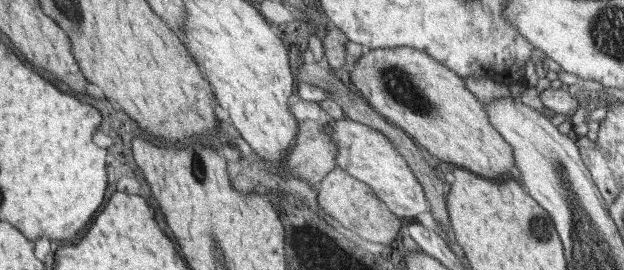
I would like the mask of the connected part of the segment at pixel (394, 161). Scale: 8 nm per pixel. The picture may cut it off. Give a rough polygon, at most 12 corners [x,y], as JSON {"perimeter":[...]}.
{"perimeter":[[348,118],[325,130],[336,166],[400,219],[430,211],[384,133]]}

